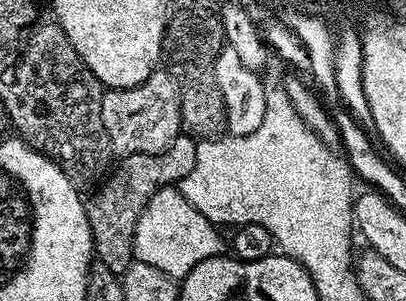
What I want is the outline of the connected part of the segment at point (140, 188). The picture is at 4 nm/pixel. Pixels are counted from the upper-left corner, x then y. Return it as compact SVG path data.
M181 132L162 152L157 154L125 154L115 163L114 169L91 191L92 199L86 202L88 223L92 233L95 257L110 272L123 276L134 261L132 245L134 232L150 196L163 186L176 186L194 168L197 139Z

